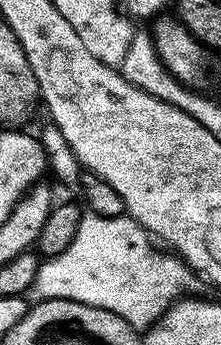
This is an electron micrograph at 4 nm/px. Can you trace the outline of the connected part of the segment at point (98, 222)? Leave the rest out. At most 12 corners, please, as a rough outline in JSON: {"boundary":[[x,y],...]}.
{"boundary":[[83,214],[35,290],[147,329],[202,280],[128,214]]}

